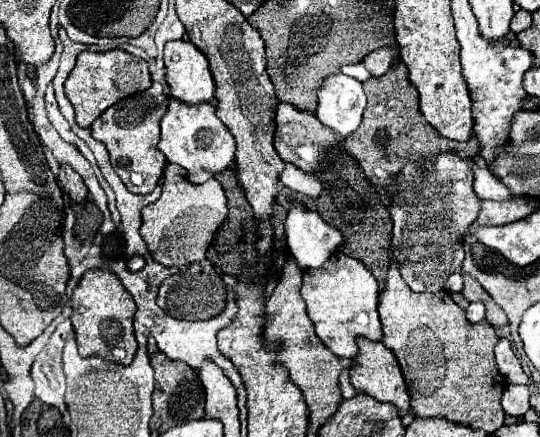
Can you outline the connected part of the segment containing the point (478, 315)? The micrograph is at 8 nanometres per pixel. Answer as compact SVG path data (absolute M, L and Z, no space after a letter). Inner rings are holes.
M473 302L467 308L467 320L469 322L481 322L485 318L485 306L481 302Z

